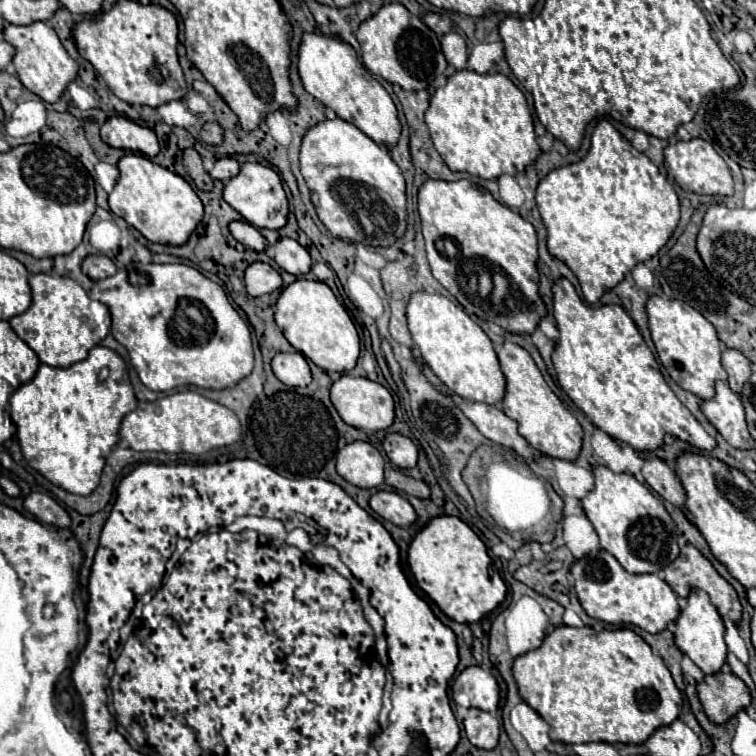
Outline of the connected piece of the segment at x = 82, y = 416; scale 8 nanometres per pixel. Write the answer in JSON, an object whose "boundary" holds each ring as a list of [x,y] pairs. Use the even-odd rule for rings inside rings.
{"boundary":[[[103,345],[93,347],[87,359],[73,363],[67,369],[41,365],[35,377],[29,383],[23,383],[9,399],[9,413],[13,423],[17,425],[17,439],[25,461],[53,485],[77,495],[89,495],[99,485],[105,457],[119,441],[121,419],[135,407],[137,399],[127,379],[123,359],[113,349],[107,349]],[[103,369],[107,369],[109,375],[101,381],[99,373]]]}

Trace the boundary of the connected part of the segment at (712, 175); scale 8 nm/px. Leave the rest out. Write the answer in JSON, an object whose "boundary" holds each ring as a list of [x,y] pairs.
{"boundary":[[[703,139],[677,141],[665,147],[665,169],[667,169],[667,177],[673,183],[677,183],[683,191],[693,191],[699,195],[733,195],[733,179],[727,163]]]}

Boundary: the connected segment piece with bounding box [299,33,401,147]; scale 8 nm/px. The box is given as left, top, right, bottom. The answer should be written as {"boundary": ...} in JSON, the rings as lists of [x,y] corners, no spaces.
{"boundary":[[[305,33],[299,49],[299,75],[307,93],[319,99],[325,107],[333,109],[337,117],[359,127],[381,147],[397,145],[401,137],[401,121],[397,117],[397,107],[385,87],[379,81],[369,79],[373,75],[361,65],[351,45],[339,41],[337,37]]]}

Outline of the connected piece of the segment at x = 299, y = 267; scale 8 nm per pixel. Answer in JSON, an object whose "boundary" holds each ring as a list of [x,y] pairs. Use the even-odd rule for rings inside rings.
{"boundary":[[[281,237],[271,247],[271,255],[281,269],[285,269],[287,273],[291,273],[295,277],[305,275],[311,269],[311,255],[307,253],[307,249],[303,245],[299,245],[299,241],[295,241],[291,237]]]}

